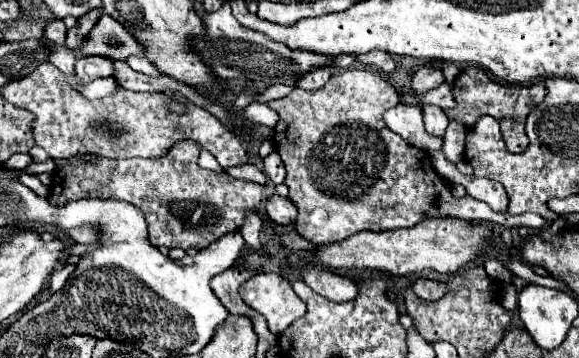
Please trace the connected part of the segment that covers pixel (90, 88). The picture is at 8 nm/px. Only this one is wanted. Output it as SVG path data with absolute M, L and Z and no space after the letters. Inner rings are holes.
M98 78L96 82L90 82L80 90L86 98L104 98L104 96L116 92L116 86L118 86L118 82L114 78Z

